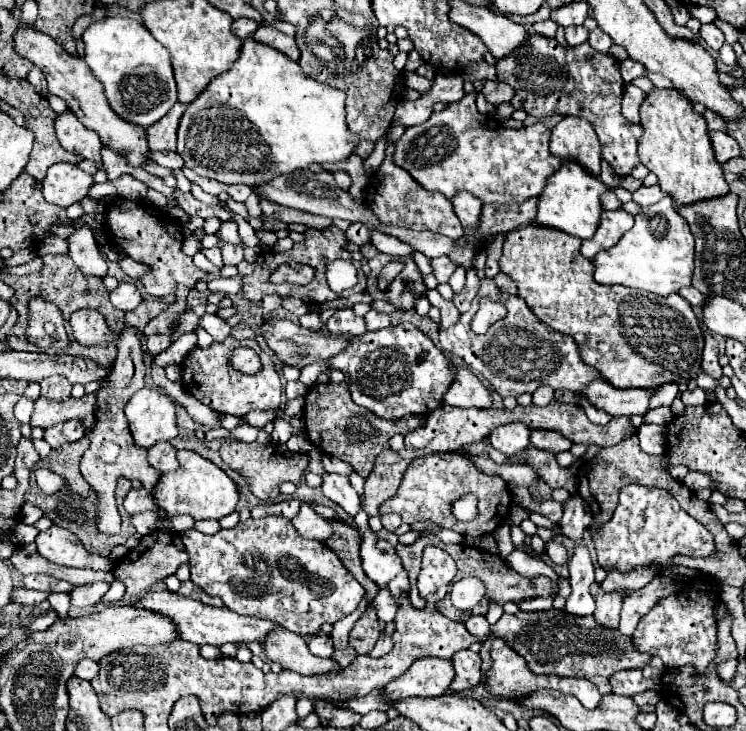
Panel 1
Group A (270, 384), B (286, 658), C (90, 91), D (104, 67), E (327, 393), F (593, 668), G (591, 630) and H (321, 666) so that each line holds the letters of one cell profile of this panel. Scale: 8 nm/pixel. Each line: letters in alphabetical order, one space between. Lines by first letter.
A
B H
C
D
E
F G

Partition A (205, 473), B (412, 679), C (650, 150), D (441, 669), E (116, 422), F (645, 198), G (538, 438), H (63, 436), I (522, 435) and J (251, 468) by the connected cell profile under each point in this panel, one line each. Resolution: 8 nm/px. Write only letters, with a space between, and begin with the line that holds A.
A
B D
C
E
F
G
H
I
J

